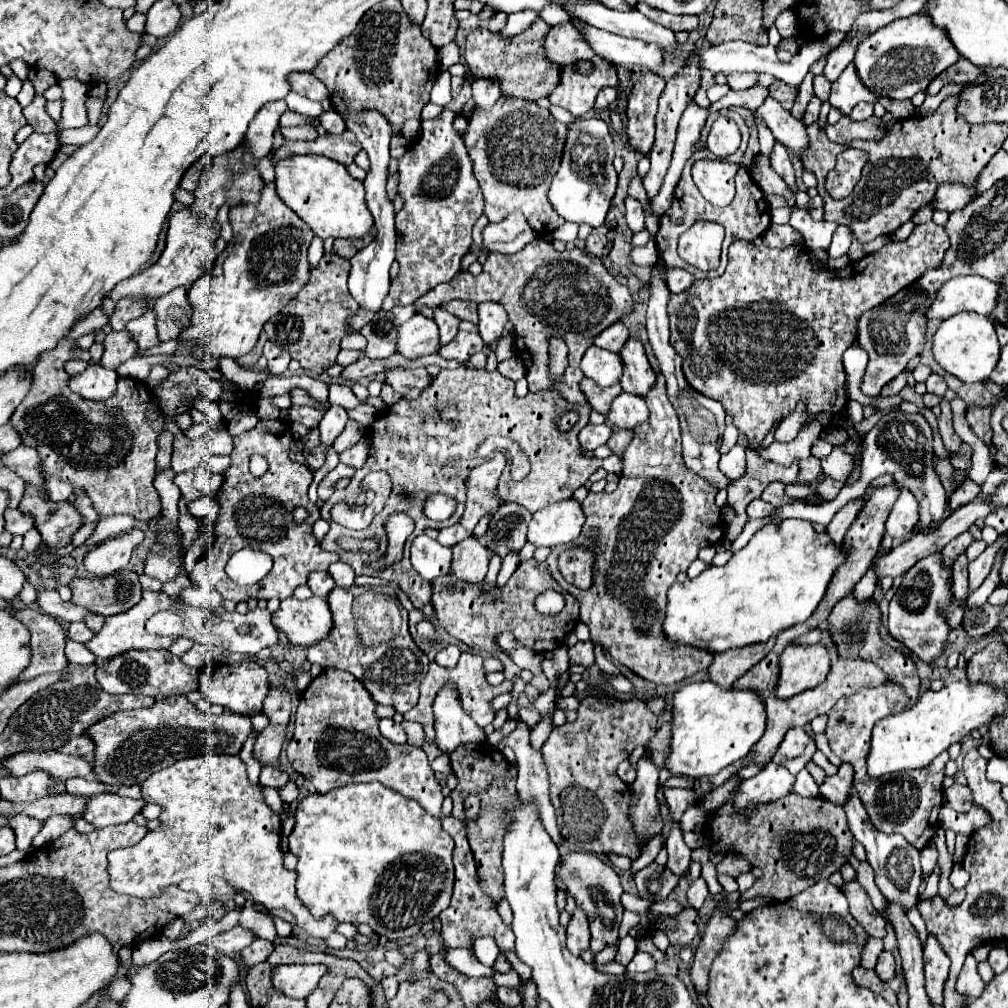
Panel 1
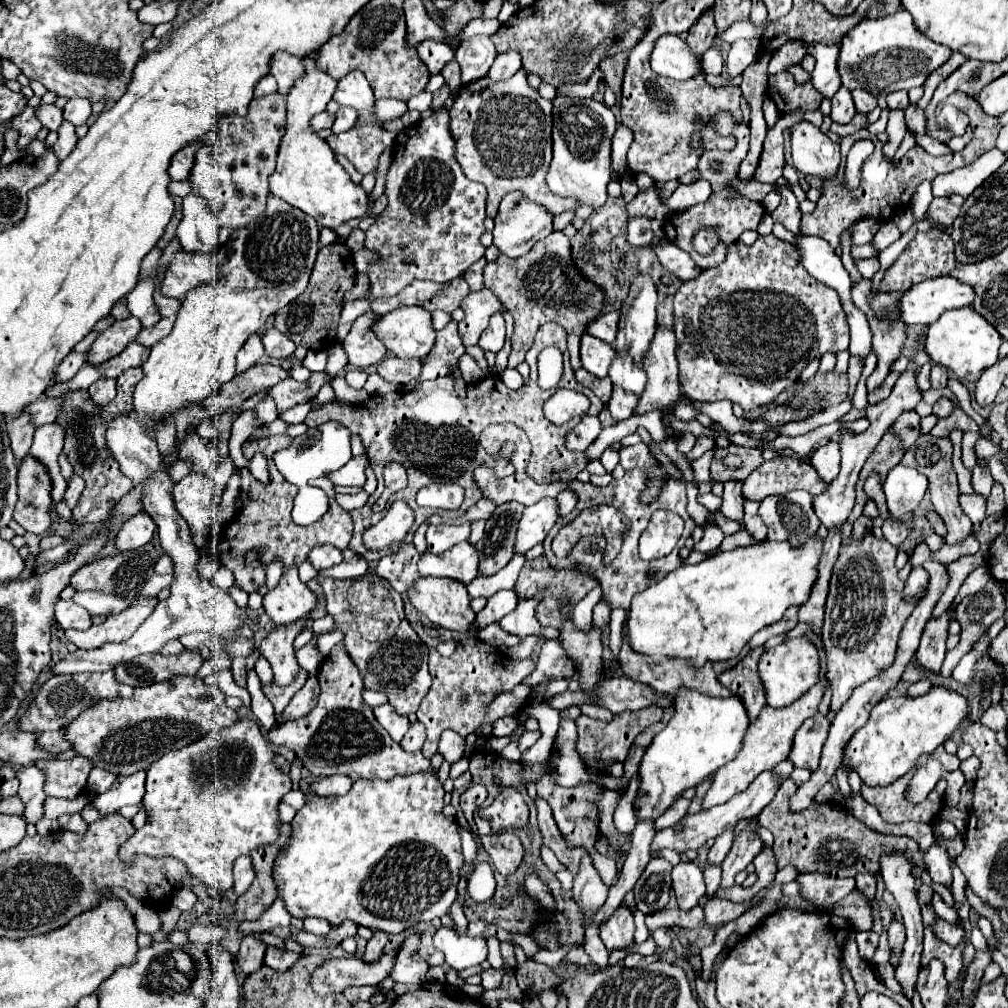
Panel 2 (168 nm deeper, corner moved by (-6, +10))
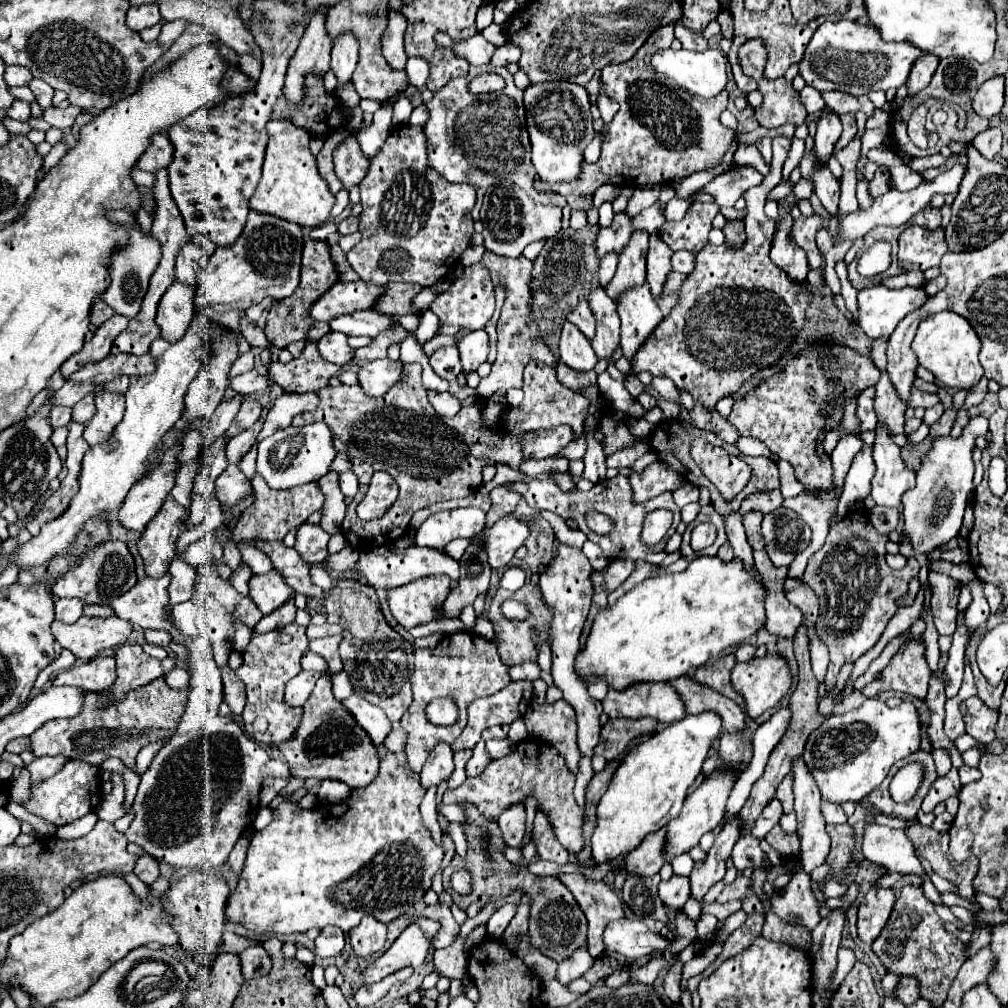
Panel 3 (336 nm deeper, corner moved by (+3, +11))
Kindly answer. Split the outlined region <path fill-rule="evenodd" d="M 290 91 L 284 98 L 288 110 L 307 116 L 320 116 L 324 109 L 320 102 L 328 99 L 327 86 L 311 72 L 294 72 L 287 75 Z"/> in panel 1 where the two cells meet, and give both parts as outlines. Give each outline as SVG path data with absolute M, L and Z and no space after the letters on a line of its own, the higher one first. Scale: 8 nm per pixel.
M294 72L287 75L286 80L290 91L295 91L311 101L322 102L329 97L327 86L311 72Z
M289 91L288 95L284 98L284 101L288 110L298 114L319 117L325 112L319 101L311 101L305 96L295 93L295 91Z

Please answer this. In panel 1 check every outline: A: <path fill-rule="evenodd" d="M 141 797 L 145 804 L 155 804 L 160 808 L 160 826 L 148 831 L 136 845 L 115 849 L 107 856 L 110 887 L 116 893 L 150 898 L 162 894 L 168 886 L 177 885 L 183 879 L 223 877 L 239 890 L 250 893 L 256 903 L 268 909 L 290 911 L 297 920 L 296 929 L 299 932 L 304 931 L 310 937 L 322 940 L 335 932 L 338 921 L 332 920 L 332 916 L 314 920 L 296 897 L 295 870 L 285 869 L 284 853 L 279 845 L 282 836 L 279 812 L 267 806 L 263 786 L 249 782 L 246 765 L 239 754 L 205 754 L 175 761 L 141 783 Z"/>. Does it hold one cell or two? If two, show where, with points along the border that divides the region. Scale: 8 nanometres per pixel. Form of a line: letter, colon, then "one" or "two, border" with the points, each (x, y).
A: one

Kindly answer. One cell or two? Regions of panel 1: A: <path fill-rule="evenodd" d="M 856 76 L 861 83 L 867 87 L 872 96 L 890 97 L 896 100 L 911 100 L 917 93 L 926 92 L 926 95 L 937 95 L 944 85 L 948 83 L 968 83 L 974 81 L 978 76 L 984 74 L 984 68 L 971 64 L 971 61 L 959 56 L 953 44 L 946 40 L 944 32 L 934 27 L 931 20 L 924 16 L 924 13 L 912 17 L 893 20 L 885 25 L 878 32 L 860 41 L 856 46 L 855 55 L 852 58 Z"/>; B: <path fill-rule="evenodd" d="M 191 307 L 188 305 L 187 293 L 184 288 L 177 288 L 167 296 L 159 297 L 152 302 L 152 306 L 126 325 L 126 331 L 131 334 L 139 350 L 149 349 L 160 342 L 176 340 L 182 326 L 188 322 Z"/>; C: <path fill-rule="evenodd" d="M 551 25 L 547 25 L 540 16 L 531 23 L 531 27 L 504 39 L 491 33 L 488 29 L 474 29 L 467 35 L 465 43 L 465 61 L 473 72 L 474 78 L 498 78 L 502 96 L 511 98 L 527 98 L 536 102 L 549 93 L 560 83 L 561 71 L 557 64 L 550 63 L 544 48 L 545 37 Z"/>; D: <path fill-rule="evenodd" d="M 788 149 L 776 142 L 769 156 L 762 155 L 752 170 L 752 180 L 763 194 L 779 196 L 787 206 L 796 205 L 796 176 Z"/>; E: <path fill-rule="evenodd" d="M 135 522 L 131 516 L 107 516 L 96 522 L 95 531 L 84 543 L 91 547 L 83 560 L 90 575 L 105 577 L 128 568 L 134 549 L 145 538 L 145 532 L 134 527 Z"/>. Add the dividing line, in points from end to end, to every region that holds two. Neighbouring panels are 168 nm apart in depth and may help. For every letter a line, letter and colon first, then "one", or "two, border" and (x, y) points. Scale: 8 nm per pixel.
A: two, border (960, 58), (943, 70), (926, 87), (926, 91)
B: two, border (151, 306), (157, 320), (156, 336), (160, 341)
C: one
D: two, border (768, 156), (767, 161), (772, 170), (793, 193)
E: two, border (134, 528), (110, 536), (91, 548)

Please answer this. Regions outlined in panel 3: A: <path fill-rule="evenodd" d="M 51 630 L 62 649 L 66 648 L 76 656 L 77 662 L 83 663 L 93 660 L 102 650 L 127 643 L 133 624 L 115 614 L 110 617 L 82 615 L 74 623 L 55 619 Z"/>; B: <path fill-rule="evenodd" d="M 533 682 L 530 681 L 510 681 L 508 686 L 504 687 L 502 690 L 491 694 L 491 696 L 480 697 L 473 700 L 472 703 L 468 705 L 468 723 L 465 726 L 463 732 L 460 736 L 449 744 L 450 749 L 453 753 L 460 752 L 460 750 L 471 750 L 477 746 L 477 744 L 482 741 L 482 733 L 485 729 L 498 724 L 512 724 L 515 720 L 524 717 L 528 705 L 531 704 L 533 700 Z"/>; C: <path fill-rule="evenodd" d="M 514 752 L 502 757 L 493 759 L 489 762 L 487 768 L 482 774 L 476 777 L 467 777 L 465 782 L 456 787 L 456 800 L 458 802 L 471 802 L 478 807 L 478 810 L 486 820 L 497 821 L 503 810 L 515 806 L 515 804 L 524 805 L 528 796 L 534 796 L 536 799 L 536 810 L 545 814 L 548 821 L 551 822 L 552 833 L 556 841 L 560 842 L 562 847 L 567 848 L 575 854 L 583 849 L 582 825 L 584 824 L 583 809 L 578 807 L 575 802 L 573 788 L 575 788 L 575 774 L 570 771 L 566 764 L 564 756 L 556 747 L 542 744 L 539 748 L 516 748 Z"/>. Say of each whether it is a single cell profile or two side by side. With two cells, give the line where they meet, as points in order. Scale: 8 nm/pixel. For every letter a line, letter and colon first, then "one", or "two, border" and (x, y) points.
A: one
B: one
C: one

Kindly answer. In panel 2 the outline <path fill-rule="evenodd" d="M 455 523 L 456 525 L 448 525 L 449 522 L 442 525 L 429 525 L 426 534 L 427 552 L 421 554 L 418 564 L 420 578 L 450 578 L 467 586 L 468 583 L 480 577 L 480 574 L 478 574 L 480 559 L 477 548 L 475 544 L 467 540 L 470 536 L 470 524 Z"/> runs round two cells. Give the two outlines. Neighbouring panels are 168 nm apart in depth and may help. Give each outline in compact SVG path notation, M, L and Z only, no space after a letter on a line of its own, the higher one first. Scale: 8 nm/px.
M446 522L442 525L429 525L426 534L427 552L439 555L441 552L449 551L450 547L454 547L457 543L465 542L470 536L470 524L448 525Z
M466 540L439 555L434 555L432 552L421 554L418 573L420 578L450 578L467 586L468 583L480 577L479 560L475 544Z

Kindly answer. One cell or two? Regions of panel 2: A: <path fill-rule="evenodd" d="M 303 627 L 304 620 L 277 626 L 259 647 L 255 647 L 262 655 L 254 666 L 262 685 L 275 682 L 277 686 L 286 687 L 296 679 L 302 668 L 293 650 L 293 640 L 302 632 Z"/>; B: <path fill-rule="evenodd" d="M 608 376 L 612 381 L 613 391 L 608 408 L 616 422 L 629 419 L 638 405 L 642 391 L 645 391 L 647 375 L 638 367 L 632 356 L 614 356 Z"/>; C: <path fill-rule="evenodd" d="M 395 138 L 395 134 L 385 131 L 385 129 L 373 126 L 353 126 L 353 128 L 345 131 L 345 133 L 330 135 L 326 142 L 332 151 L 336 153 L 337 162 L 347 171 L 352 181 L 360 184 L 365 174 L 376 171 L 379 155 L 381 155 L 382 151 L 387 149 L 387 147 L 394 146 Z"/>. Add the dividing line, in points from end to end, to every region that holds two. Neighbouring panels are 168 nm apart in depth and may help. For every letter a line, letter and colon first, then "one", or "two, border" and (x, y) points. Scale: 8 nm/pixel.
A: two, border (262, 655), (270, 664), (274, 681)
B: two, border (613, 386), (615, 385), (625, 391), (632, 392), (638, 397)
C: two, border (336, 154), (342, 154), (363, 175)

